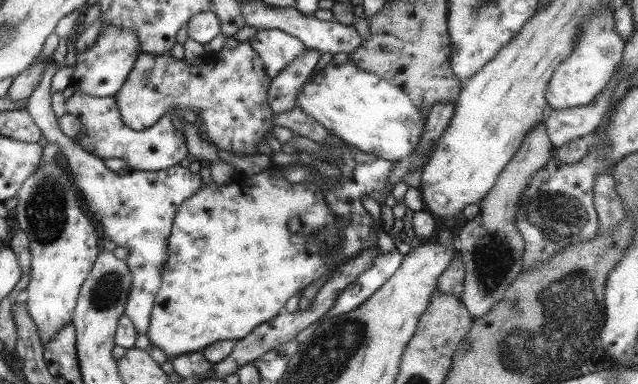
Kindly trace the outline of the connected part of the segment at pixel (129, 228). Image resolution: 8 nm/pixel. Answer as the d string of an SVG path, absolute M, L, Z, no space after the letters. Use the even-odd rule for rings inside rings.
M54 62L45 63L38 86L32 90L26 101L25 110L41 131L42 139L56 143L67 164L76 194L82 202L82 209L94 219L101 241L113 241L116 246L125 247L128 254L124 262L132 274L132 283L125 303L124 316L133 324L136 334L145 335L150 322L154 299L160 288L160 270L168 258L168 234L172 220L180 204L196 193L202 186L198 173L192 173L180 164L160 171L127 171L118 175L103 164L103 160L90 154L67 138L60 131L57 119L51 109L50 82L57 70Z

